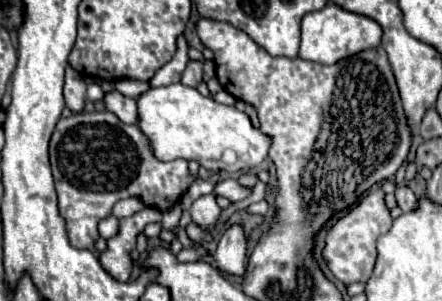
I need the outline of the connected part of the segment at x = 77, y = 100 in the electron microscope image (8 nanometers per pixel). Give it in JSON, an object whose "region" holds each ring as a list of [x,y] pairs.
{"region":[[[73,68],[67,70],[67,82],[63,86],[63,96],[65,96],[67,108],[71,112],[83,112],[83,108],[85,108],[85,82]]]}

